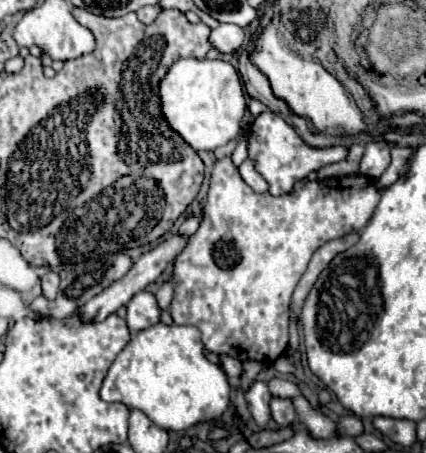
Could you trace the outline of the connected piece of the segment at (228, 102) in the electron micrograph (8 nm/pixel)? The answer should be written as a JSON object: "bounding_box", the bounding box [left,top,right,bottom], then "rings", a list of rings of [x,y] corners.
{"bounding_box":[158,60,246,152],"rings":[[[176,60],[158,84],[158,98],[166,124],[196,152],[224,146],[240,134],[246,100],[236,68],[224,60]]]}

